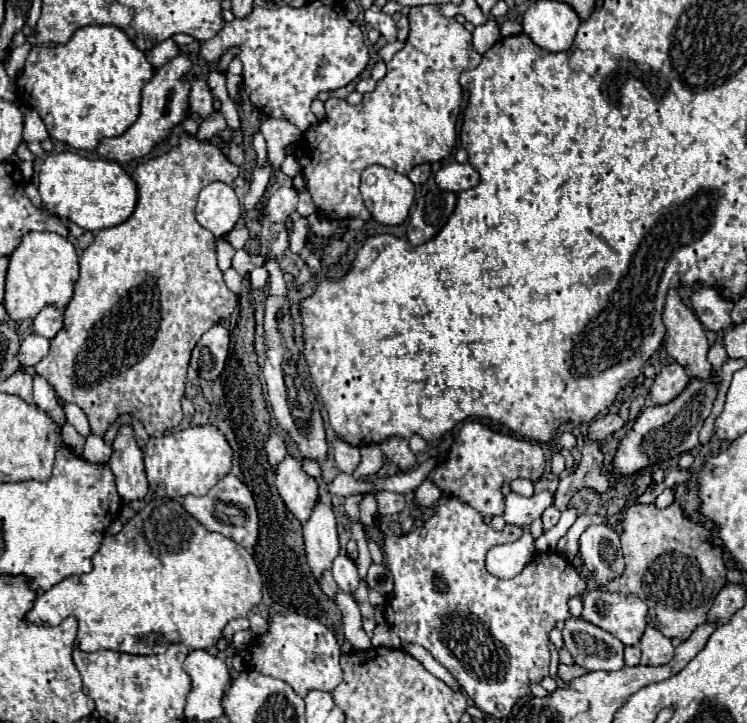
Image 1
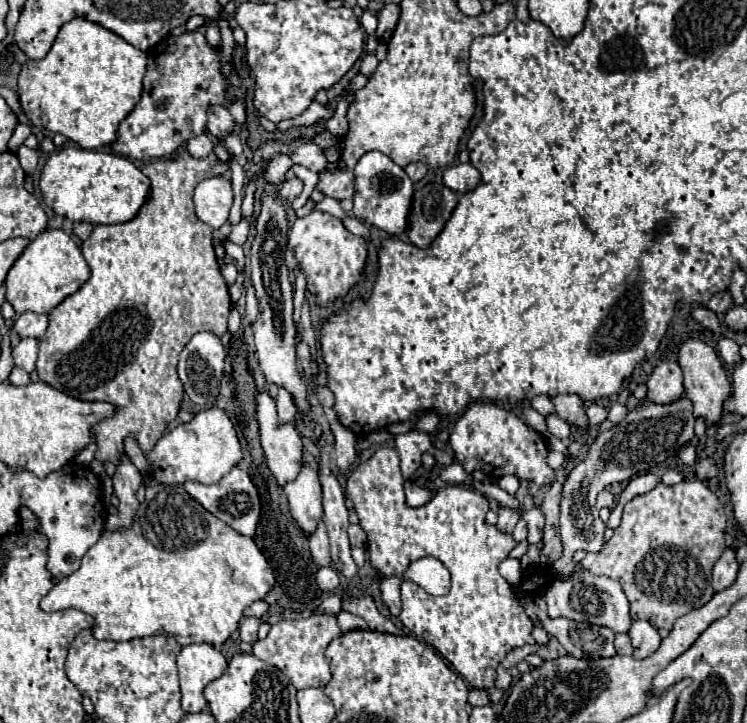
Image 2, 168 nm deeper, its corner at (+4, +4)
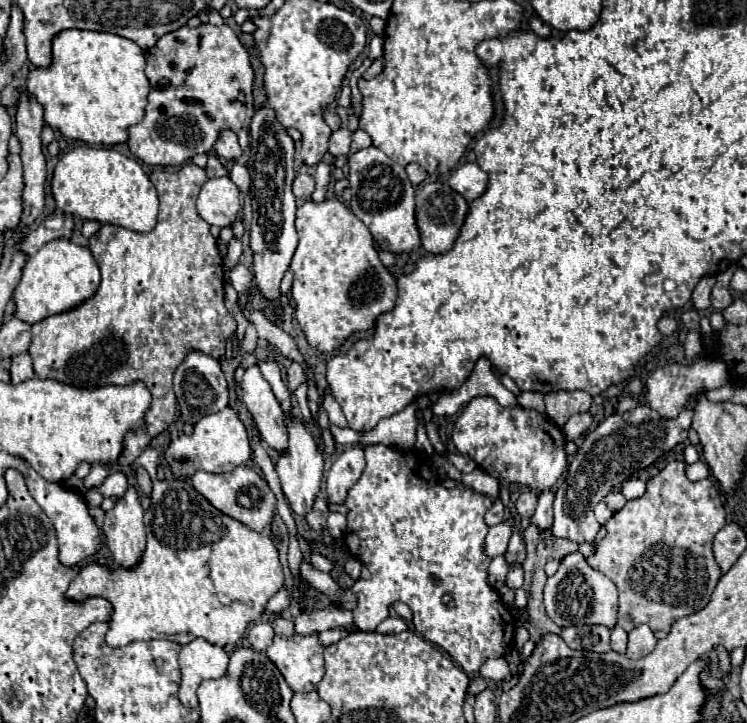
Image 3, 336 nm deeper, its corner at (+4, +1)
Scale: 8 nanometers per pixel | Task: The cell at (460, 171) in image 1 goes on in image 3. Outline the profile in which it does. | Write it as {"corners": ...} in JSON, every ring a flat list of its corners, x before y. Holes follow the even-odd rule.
{"corners":[[465,163,451,173,449,185,467,201,473,201,487,189,487,173,477,163]]}

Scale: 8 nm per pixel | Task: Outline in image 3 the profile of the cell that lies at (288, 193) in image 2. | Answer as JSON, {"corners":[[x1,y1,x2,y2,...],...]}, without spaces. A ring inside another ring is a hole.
{"corners":[[301,171,295,181,293,181,293,193,299,201,307,201,311,197,311,193,315,191,315,177,309,175,307,171]]}

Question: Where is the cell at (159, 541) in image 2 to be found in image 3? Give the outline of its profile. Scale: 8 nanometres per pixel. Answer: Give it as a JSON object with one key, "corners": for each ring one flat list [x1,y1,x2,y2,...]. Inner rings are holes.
{"corners":[[169,477,165,481,153,483,151,507,147,509,145,527,147,527,147,549,137,567,133,569,119,567,115,571,109,571,97,563,87,563,67,591,67,597,73,601,83,601,85,597,97,595,113,603,113,615,109,621,109,631,105,635,105,641,111,647,123,647,131,641,173,639,175,635,179,645,187,645,197,637,203,637,219,647,235,645,237,641,241,641,247,627,261,619,267,601,283,587,285,581,283,567,279,563,279,549,273,543,273,539,269,535,251,531,249,527,231,519,229,515,223,515,203,495,195,491,189,479,179,481]]}

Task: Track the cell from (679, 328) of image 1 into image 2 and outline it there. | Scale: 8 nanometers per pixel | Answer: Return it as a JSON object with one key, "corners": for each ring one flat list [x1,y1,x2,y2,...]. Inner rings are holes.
{"corners":[[689,338,679,346,677,358,679,358,679,366,685,376,685,394,693,400,695,416,703,416,707,424,717,422,723,416,723,400,731,392,731,384,725,376,725,370,721,366,717,352,709,344,705,344,703,340]]}

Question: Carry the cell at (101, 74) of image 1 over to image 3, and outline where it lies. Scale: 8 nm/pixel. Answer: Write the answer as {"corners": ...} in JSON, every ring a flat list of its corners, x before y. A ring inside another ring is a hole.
{"corners":[[67,29,53,39,53,63,49,69,33,69,27,77,27,91,37,97,45,109,45,123,61,131,69,139,79,139,93,145,115,145,127,141,127,129,139,123,145,115,149,79,143,73,145,53,133,41,99,31]]}

